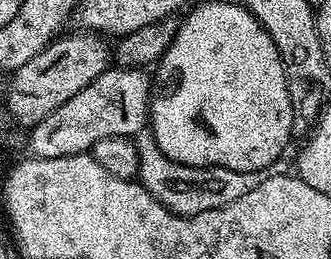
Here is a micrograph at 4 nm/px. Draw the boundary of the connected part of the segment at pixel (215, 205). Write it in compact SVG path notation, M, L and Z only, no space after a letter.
M144 127L135 133L134 143L137 147L139 175L138 181L155 199L162 203L168 210L183 217L199 214L201 211L220 209L236 199L253 191L258 184L265 183L268 179L284 176L286 174L286 160L279 158L261 171L232 171L229 168L207 166L195 168L192 165L179 164L169 159L156 142L149 127Z

